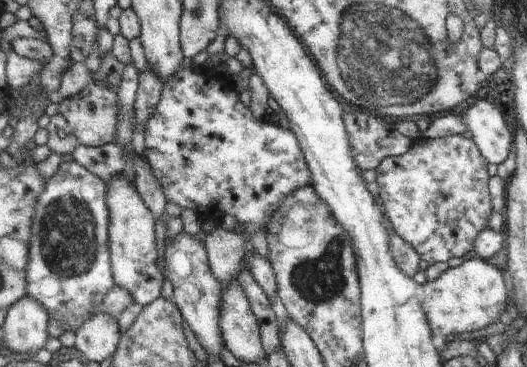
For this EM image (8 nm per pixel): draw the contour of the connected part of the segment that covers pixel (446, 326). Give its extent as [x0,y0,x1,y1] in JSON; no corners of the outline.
[421,255,506,337]

